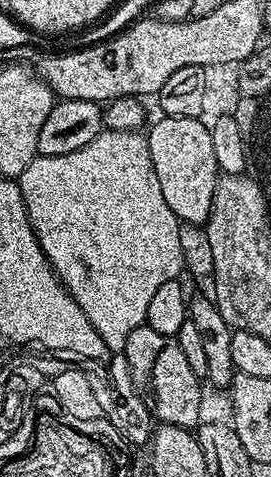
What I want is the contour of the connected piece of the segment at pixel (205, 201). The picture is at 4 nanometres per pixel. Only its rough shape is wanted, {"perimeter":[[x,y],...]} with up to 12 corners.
{"perimeter":[[158,117],[151,164],[171,212],[204,226],[219,177],[201,118]]}

